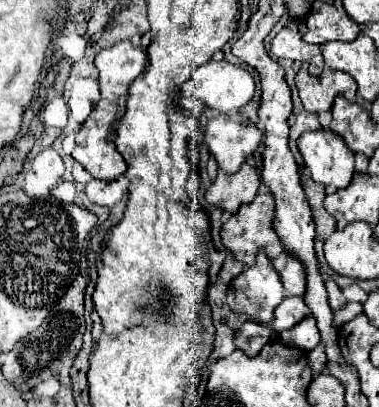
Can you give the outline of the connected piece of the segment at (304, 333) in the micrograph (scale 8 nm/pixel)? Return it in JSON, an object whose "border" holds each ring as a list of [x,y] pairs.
{"border":[[[307,316],[299,324],[295,324],[293,328],[281,330],[277,334],[285,346],[297,346],[297,348],[303,348],[305,352],[313,350],[321,342],[321,336],[319,336],[319,330],[313,322],[313,316]]]}

